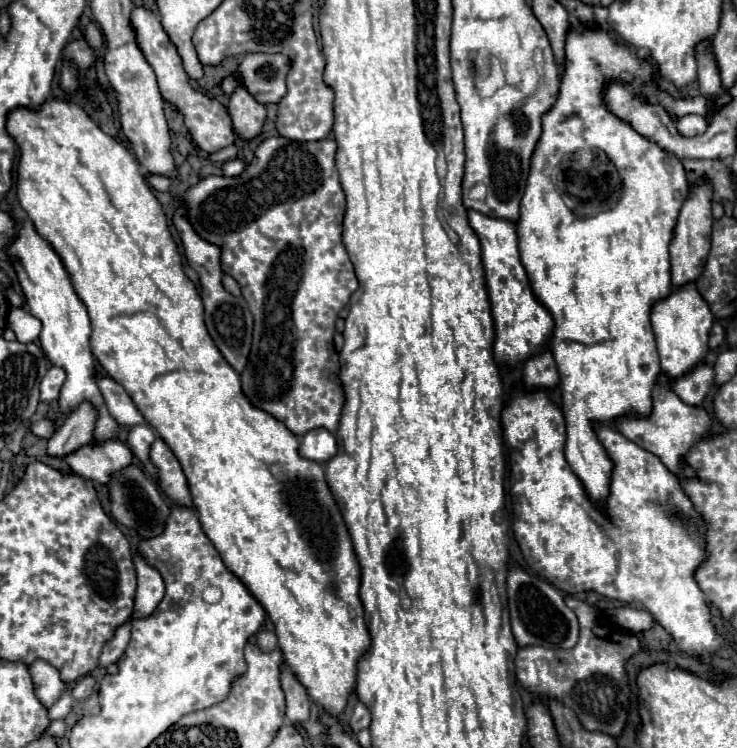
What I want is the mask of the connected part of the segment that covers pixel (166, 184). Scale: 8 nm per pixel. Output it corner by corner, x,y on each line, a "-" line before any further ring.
148,174
148,176
146,176
146,182
148,182
154,190
158,190
158,192
168,192
168,188
170,188
170,180
164,178
164,176
158,176
158,174

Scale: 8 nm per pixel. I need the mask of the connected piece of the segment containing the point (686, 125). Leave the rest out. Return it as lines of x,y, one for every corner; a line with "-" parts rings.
688,114
688,116
682,116
678,122
676,122
676,128
682,136
686,138
692,138
692,136
700,136
706,132
708,128
708,122
704,116
698,116
698,114

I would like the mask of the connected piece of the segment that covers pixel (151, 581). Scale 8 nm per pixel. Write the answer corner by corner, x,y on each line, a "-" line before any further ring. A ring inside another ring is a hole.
134,556
134,568
138,576
138,588
136,588
136,598
134,598
134,614
132,618
146,618
150,616
158,602
164,596
164,582
158,574
156,568
146,564
144,558

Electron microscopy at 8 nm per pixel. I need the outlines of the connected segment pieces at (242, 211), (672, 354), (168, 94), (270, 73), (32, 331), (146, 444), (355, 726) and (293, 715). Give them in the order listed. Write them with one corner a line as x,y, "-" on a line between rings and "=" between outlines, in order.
282,136
266,138
240,176
208,176
184,194
192,226
204,240
222,248
222,270
236,278
254,314
254,342
248,368
242,374
242,390
254,406
284,422
296,436
320,426
336,432
344,404
332,336
338,312
348,304
358,280
342,244
346,200
334,154
336,142
330,138
316,142
294,142
=
688,282
688,286
672,288
672,292
666,298
656,300
652,304
652,330
658,344
660,366
670,378
678,378
686,374
698,362
704,360
708,350
708,332
712,324
714,324
714,316
694,282
=
134,6
132,26
136,26
136,42
140,42
142,54
146,56
148,64
154,68
154,74
158,78
158,86
160,86
160,92
162,92
164,100
176,104
182,110
184,124
190,132
192,140
196,142
196,146
204,152
218,152
218,150
234,144
236,136
232,132
232,122
230,122
228,110
218,100
208,98
208,96
204,96
202,92
198,92
190,86
190,80
188,80
188,76
182,68
182,60
180,60
174,44
168,40
156,12
152,12
144,6
=
246,54
236,74
260,104
274,104
286,94
286,72
290,60
282,54
=
12,308
8,314
8,328
14,330
20,342
36,342
42,330
42,322
26,308
=
140,424
140,426
134,426
128,434
128,444
132,446
132,452
138,456
138,460
144,464
144,469
152,477
157,476
157,470
149,461
150,444
154,442
154,432
146,426
146,424
=
358,702
358,704
354,706
352,718
350,718
350,728
352,728
354,732
358,732
358,730
362,730
362,728
368,728
370,722
372,722
370,710
368,710
362,702
=
284,662
280,666
280,684
286,694
286,718
292,724
304,722
310,714
310,698
306,688
300,684
300,680
292,674
292,670

